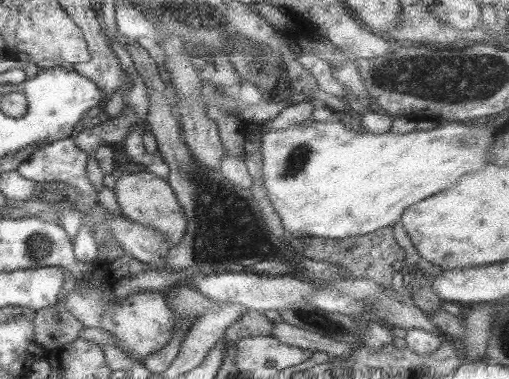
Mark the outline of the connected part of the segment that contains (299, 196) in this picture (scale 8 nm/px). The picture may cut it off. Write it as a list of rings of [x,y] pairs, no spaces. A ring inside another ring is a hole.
[[[331,117],[326,121],[302,122],[288,126],[282,130],[264,131],[261,134],[261,168],[260,180],[262,181],[262,189],[268,197],[268,201],[272,204],[274,213],[278,215],[283,229],[286,229],[293,238],[298,237],[318,237],[328,240],[343,240],[347,237],[362,236],[368,233],[375,232],[377,229],[383,227],[391,227],[399,221],[400,214],[412,203],[430,197],[432,193],[438,193],[446,187],[450,187],[458,177],[462,177],[462,173],[474,171],[478,169],[484,161],[486,161],[486,151],[490,148],[492,142],[493,129],[486,128],[485,126],[470,125],[466,127],[464,123],[444,123],[444,125],[436,125],[438,129],[428,129],[424,131],[412,131],[410,133],[379,133],[370,134],[364,131],[352,132],[348,130],[339,119]]]

